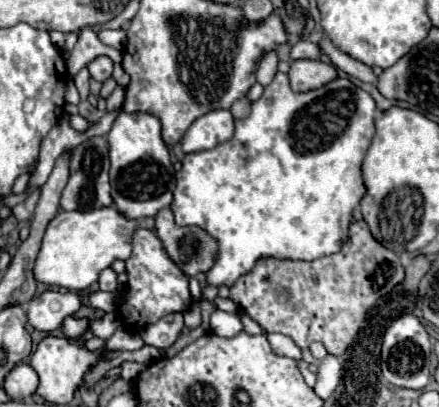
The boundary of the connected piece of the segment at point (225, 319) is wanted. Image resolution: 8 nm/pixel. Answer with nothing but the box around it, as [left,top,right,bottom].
[211,309,243,337]

